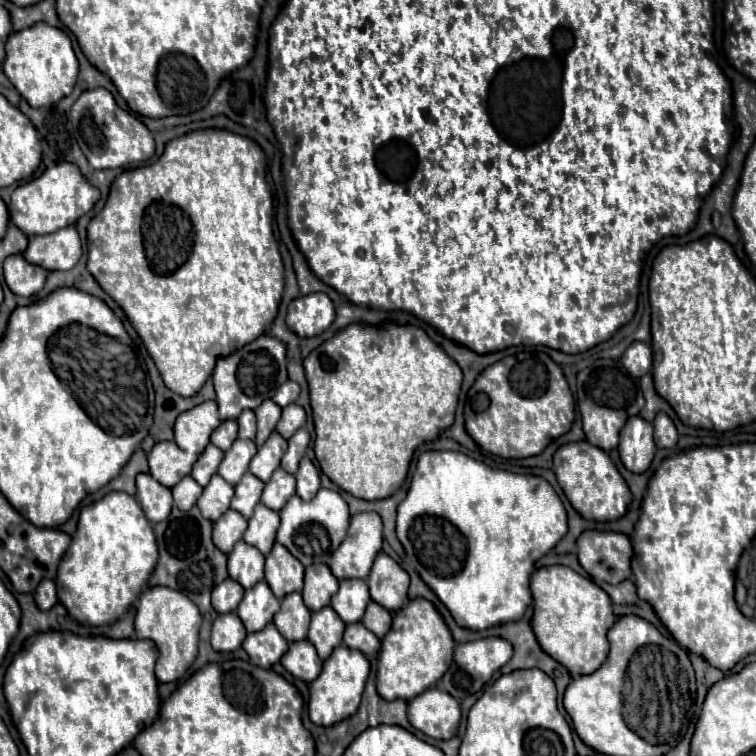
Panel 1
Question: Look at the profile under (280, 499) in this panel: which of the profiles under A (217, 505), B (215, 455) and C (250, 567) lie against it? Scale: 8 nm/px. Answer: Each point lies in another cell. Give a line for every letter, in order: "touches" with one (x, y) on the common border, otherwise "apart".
A: apart
B: apart
C: apart

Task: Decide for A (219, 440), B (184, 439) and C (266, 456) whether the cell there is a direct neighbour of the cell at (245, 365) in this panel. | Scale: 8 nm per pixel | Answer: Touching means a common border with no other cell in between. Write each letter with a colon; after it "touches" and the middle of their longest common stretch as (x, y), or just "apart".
A: touches (228, 420)
B: touches (218, 410)
C: apart

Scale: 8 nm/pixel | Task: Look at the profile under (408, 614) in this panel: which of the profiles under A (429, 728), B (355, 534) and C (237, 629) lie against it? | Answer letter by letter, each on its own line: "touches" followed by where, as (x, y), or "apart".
A: touches (421, 692)
B: apart
C: apart

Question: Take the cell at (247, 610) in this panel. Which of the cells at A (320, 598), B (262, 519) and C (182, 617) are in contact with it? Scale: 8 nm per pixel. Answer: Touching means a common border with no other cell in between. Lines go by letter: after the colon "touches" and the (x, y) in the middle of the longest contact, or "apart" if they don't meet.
A: apart
B: apart
C: apart

